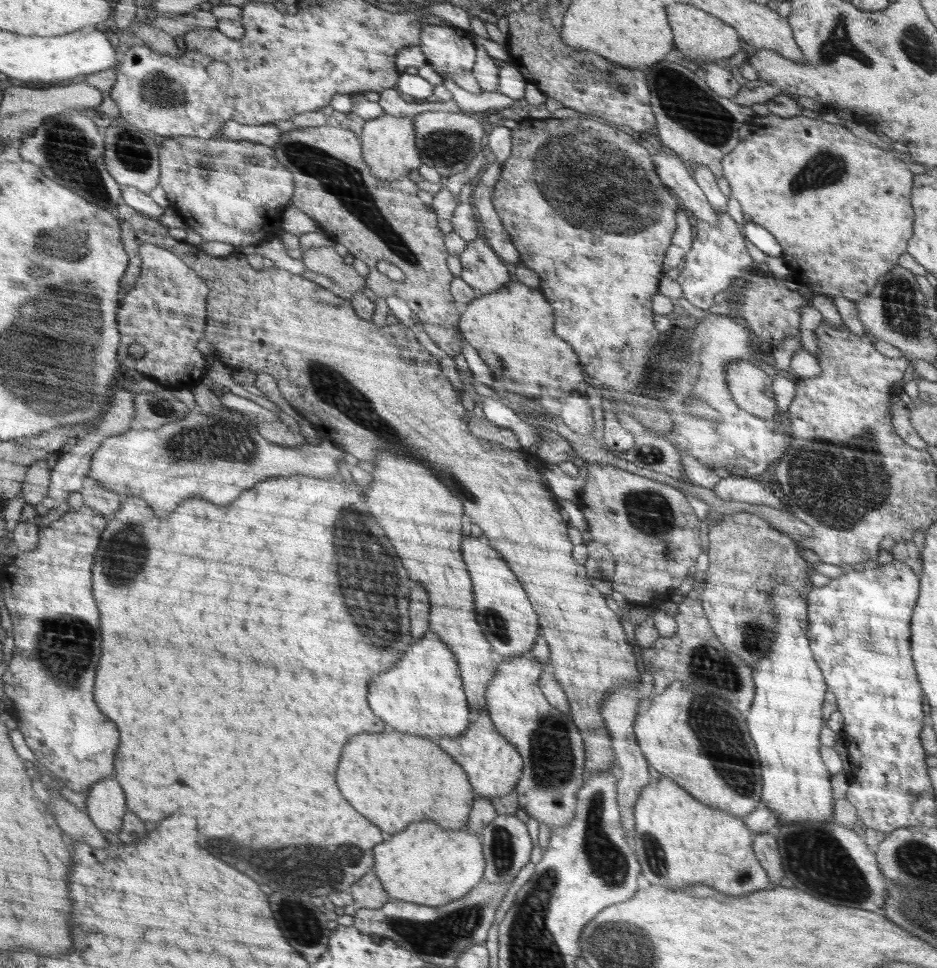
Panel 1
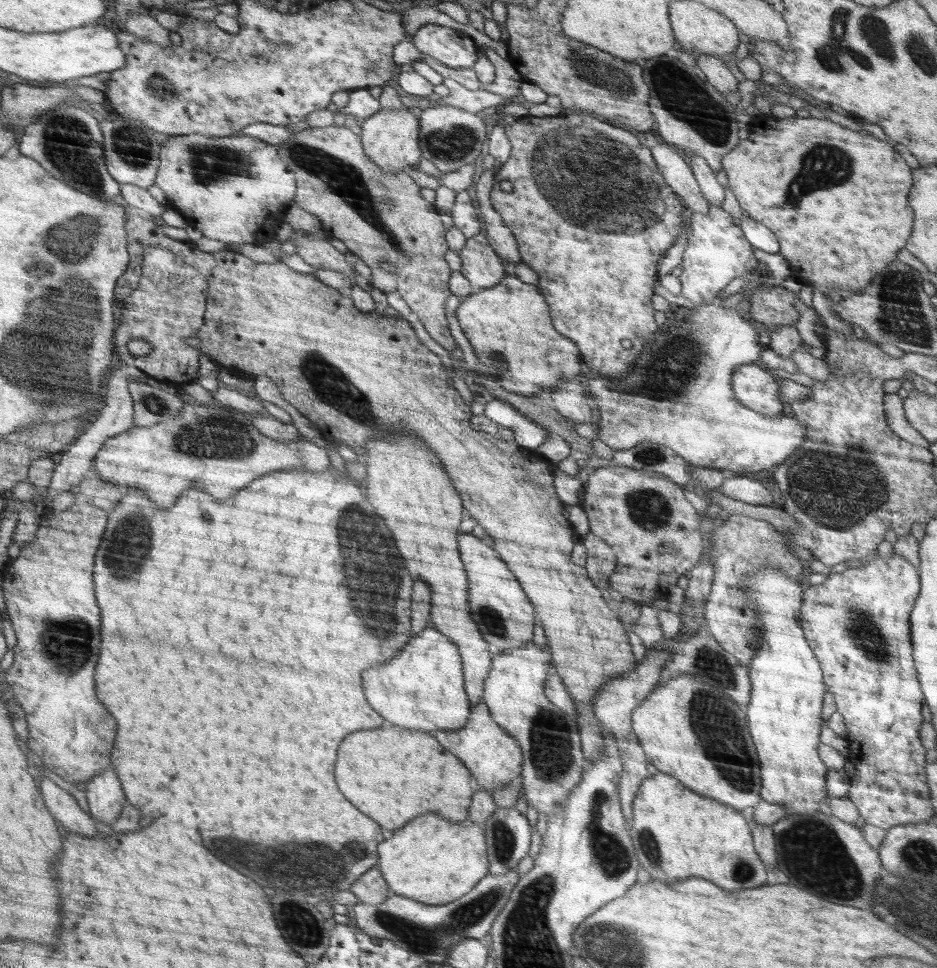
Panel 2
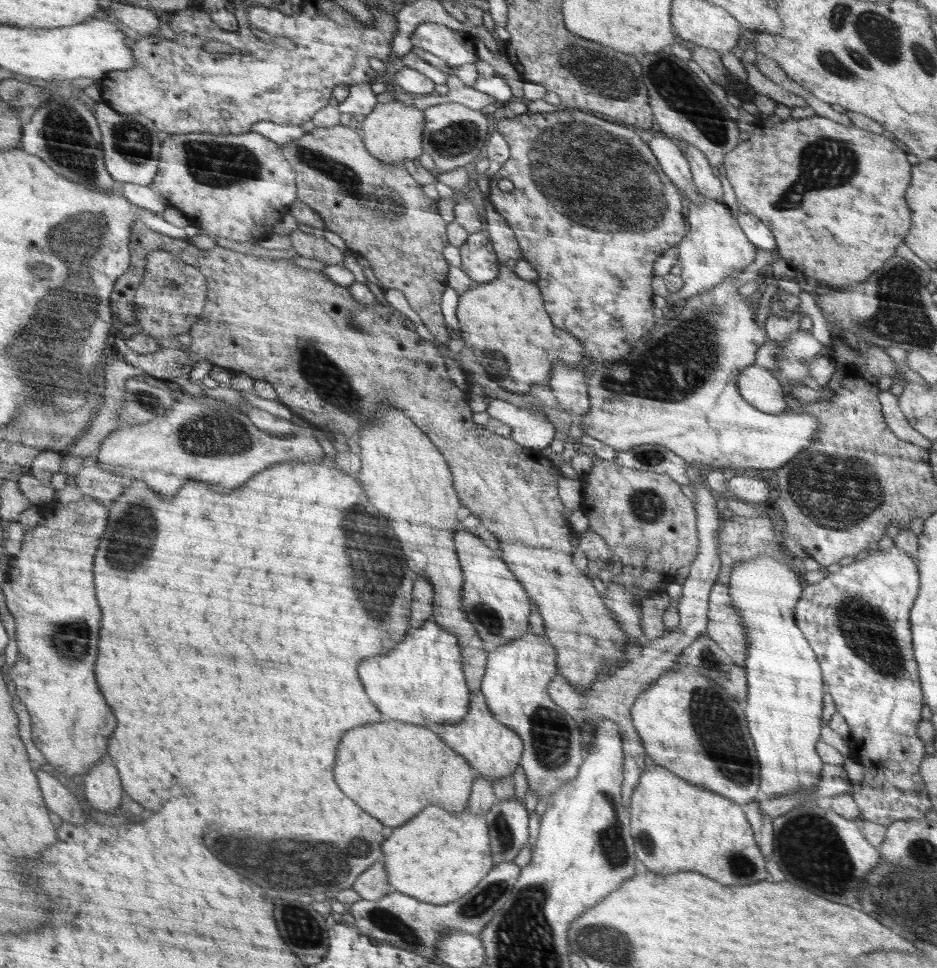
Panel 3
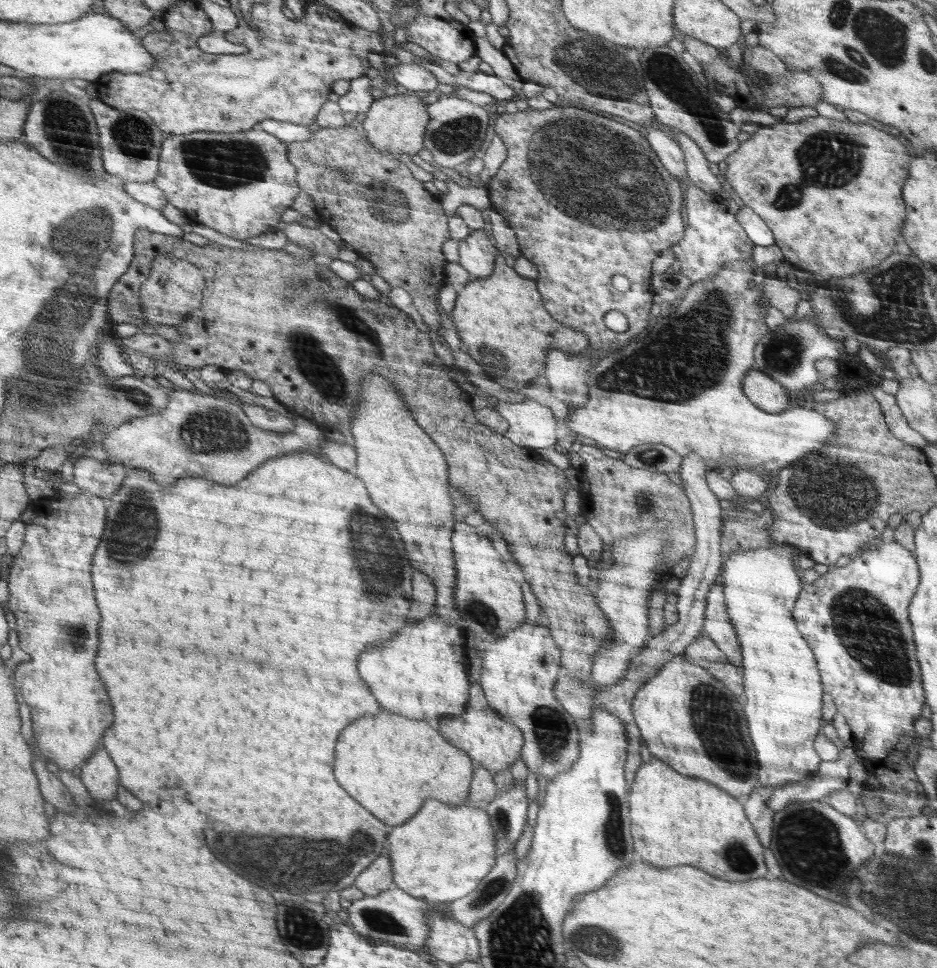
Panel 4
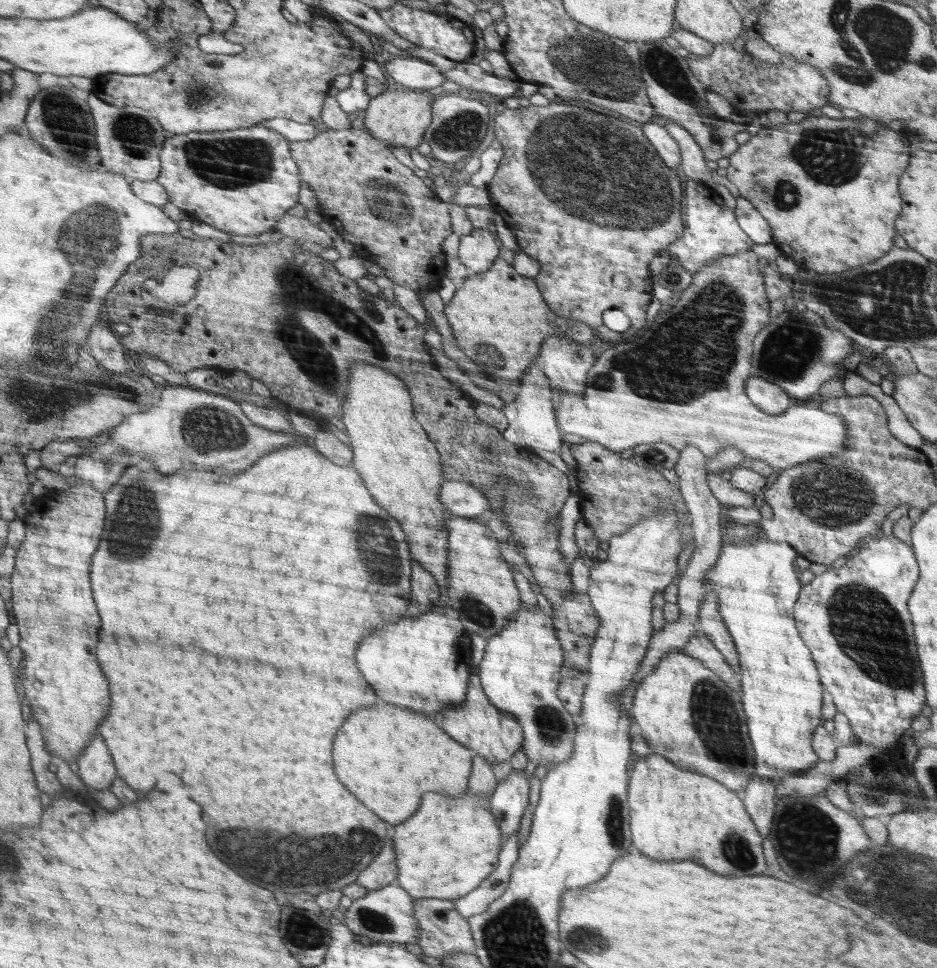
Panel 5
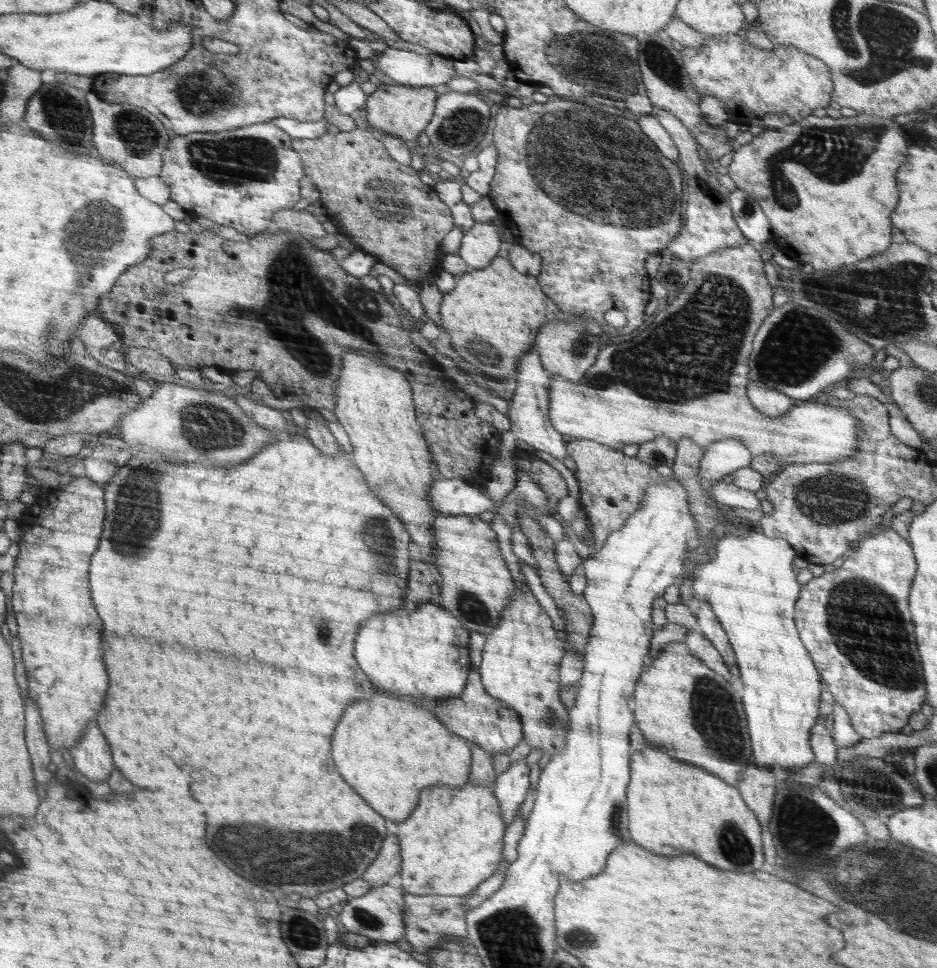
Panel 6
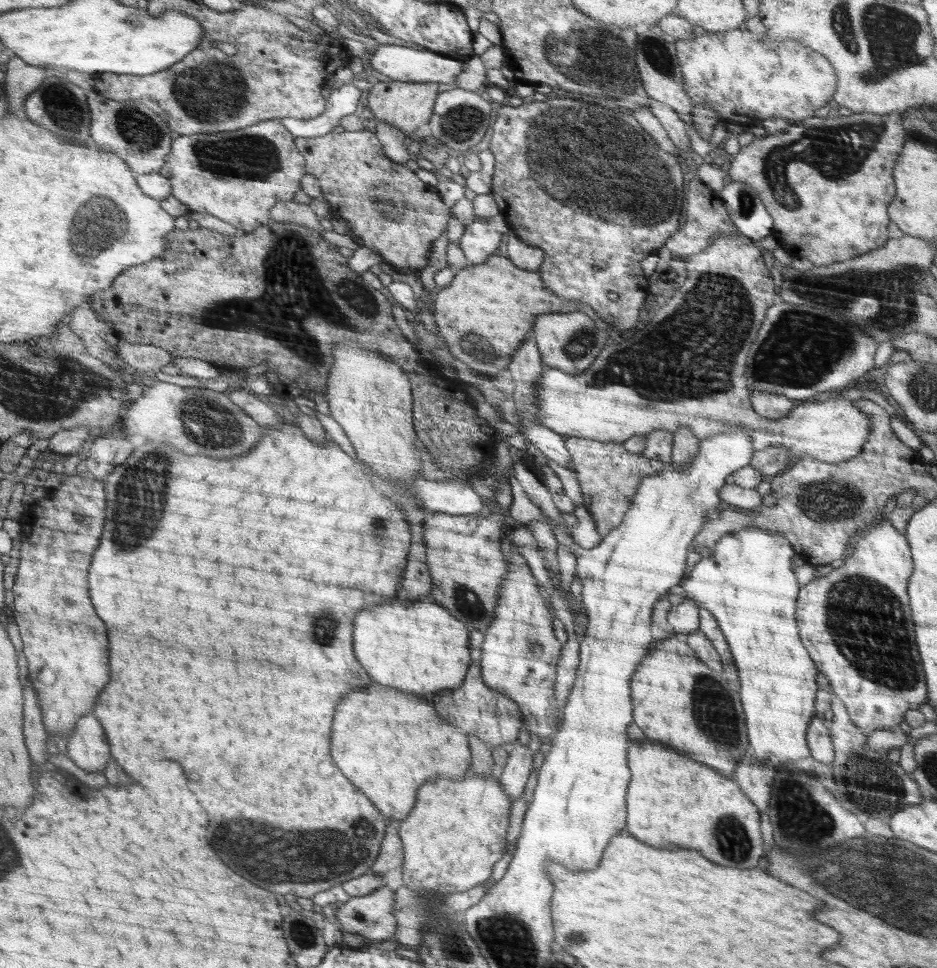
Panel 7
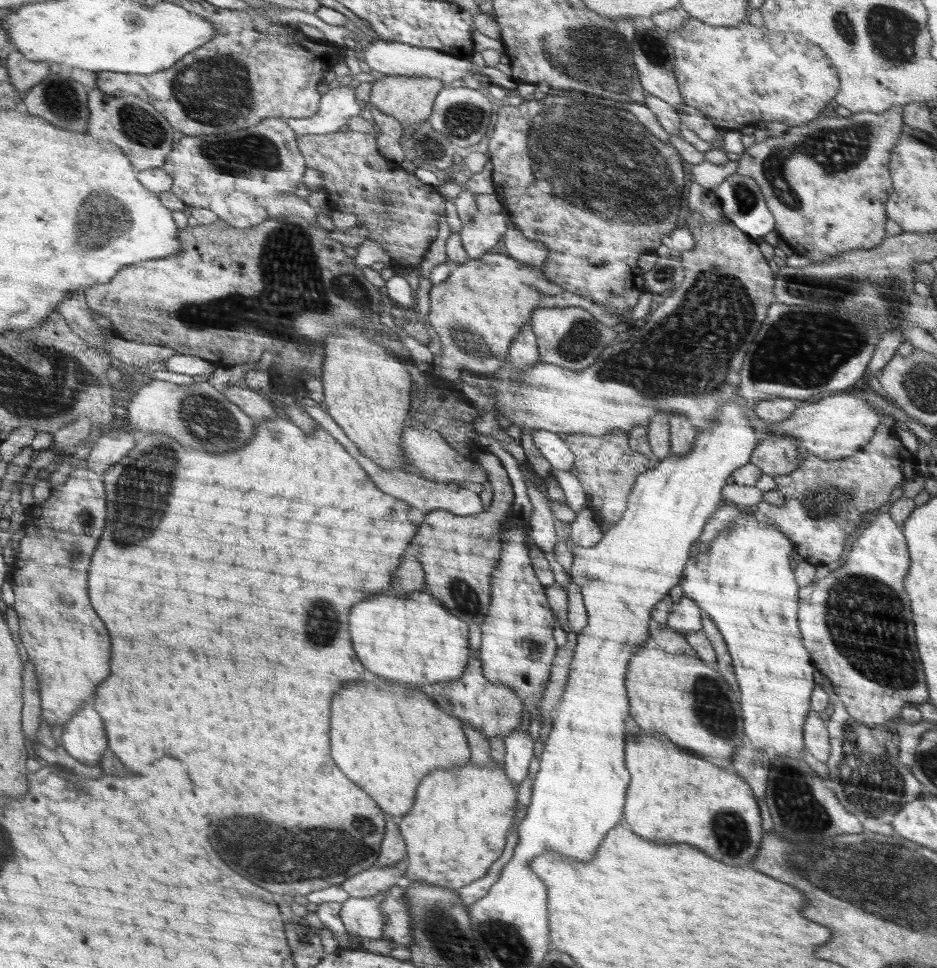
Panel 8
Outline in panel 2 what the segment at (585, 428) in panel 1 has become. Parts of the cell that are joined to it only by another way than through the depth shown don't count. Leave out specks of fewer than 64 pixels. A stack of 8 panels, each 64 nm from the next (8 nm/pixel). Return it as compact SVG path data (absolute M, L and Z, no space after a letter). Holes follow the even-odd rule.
M579 377L564 379L557 384L548 398L552 400L554 409L565 417L574 426L589 425L590 422L590 398L584 394Z

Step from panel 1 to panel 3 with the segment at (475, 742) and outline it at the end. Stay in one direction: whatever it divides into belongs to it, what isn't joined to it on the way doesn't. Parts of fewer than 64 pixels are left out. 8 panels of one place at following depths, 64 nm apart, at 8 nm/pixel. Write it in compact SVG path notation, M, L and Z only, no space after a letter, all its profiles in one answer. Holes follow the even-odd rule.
M481 691L471 693L471 710L460 722L440 724L431 728L460 756L466 757L478 775L492 782L497 778L511 776L522 762L522 737L514 729L508 728L502 721L496 719Z

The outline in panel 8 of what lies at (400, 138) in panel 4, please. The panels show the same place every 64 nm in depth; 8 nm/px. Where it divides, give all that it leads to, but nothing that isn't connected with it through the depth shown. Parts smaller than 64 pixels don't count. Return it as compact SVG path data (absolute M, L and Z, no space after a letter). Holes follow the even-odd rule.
M385 76L382 80L373 81L371 86L370 102L380 112L389 114L398 119L401 124L408 122L421 123L430 119L434 110L435 99L443 90L444 82L429 76Z

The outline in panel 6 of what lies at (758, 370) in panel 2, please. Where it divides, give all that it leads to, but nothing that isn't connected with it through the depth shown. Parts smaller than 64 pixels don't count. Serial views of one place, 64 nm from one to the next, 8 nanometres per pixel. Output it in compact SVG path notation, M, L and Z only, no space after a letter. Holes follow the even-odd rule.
M750 382L747 386L747 396L751 404L769 417L779 417L787 414L794 406L794 399L778 392L775 388L760 384L759 382Z

